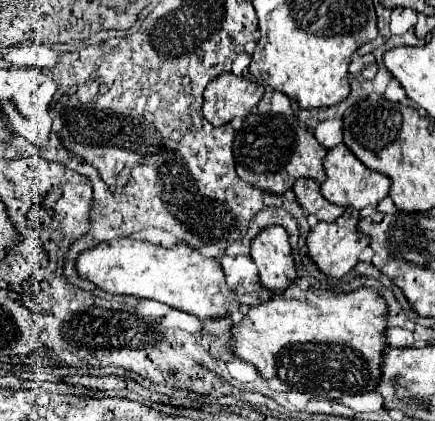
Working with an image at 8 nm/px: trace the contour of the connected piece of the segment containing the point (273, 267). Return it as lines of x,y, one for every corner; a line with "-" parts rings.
280,225
262,229
262,233
250,241
250,257
258,267
260,283
274,293
284,291
296,279
288,233
284,233

